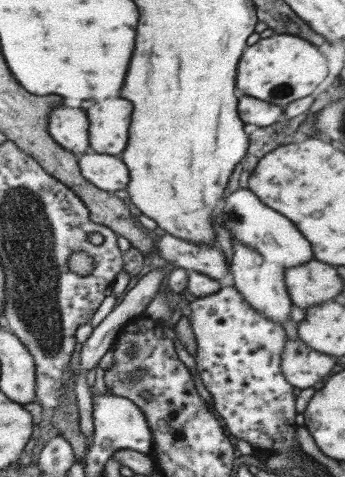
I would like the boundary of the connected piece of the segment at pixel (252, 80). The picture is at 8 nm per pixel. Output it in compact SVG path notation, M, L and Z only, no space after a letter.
M288 33L273 34L267 38L260 38L255 44L247 46L240 57L236 73L236 86L239 94L252 96L258 100L275 104L279 107L285 107L290 102L310 96L320 82L328 76L328 63L326 56L318 47L299 36L292 36Z

